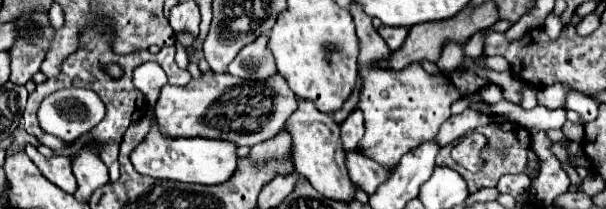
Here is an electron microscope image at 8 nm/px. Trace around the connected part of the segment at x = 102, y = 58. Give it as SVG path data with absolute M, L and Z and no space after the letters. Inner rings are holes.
M96 26L84 28L84 32L80 34L80 46L78 46L76 54L72 54L70 58L64 60L60 76L58 76L56 80L46 80L46 82L38 84L36 90L30 94L28 106L26 106L26 110L24 110L24 128L26 128L28 134L32 134L32 136L36 136L36 138L42 138L42 136L44 136L44 130L40 130L40 124L38 124L38 118L36 118L36 110L38 110L40 102L42 102L48 94L52 94L52 92L56 92L56 90L62 90L62 88L68 88L68 86L94 90L94 92L100 96L100 100L106 104L106 116L104 116L104 120L102 120L98 126L94 126L94 128L88 132L88 138L94 138L94 140L102 142L104 146L108 146L108 148L101 150L100 157L104 160L105 165L108 166L110 182L116 182L116 180L120 178L118 144L122 142L122 136L124 136L126 128L130 126L130 122L140 120L140 118L144 116L144 112L146 112L144 96L142 96L142 92L136 90L134 84L132 84L132 70L134 70L136 66L140 66L142 62L154 60L159 63L162 70L166 70L166 76L170 84L184 86L188 84L192 78L190 78L190 72L180 70L180 68L176 66L176 62L174 62L176 48L174 48L174 46L163 47L157 54L150 54L148 50L138 50L138 52L132 52L132 54L126 54L126 56L118 56L118 54L114 54L112 42L108 42L108 38L112 38L112 34L110 34L110 32L100 32ZM104 64L118 64L118 66L122 68L122 76L120 76L120 78L108 76L108 72L104 70Z

